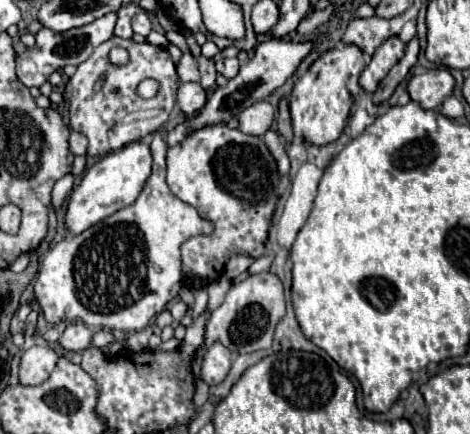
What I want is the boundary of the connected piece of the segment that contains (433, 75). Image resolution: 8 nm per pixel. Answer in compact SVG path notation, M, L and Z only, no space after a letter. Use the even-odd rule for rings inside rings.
M446 67L430 69L424 75L416 75L408 81L408 93L412 101L424 109L438 109L454 89L454 77Z

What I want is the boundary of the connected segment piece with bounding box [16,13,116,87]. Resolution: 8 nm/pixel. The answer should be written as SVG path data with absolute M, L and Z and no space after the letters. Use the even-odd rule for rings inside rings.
M108 13L84 27L76 27L76 29L70 29L70 31L64 31L64 33L56 33L52 29L40 29L36 33L36 47L26 47L24 51L20 51L16 55L16 75L18 79L26 85L26 87L40 87L42 83L48 81L48 77L54 73L54 71L60 71L64 69L66 65L80 65L82 61L86 61L92 51L108 41L112 37L112 31L114 31L114 25L116 25L116 13Z

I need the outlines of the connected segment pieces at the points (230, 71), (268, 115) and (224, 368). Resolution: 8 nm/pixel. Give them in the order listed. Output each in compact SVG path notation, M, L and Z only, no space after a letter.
M222 59L216 63L216 71L220 75L224 75L226 79L232 79L236 73L238 73L238 59Z
M258 101L252 107L244 109L238 115L238 121L240 121L238 129L242 133L262 137L270 129L270 125L274 121L274 109L272 109L272 105L268 101Z
M214 343L202 359L200 377L206 385L218 385L226 379L230 365L232 365L232 353L226 347L222 347L220 343Z

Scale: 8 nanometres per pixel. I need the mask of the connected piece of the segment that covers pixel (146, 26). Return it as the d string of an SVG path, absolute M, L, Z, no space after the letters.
M140 11L140 13L136 13L136 15L132 17L132 29L134 29L134 33L140 33L140 35L144 35L144 37L152 31L150 19L148 19L148 15L146 15L144 11Z

